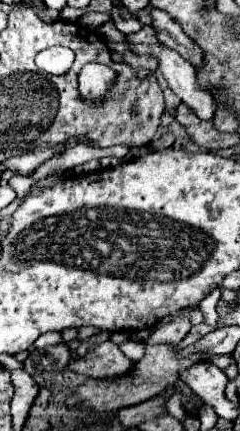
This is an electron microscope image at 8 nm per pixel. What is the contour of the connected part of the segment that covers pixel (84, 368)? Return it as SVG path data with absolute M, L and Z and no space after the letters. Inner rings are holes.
M108 340L102 342L94 352L88 352L84 358L72 360L68 368L96 380L106 380L128 374L134 368L134 362L126 358L114 342Z

